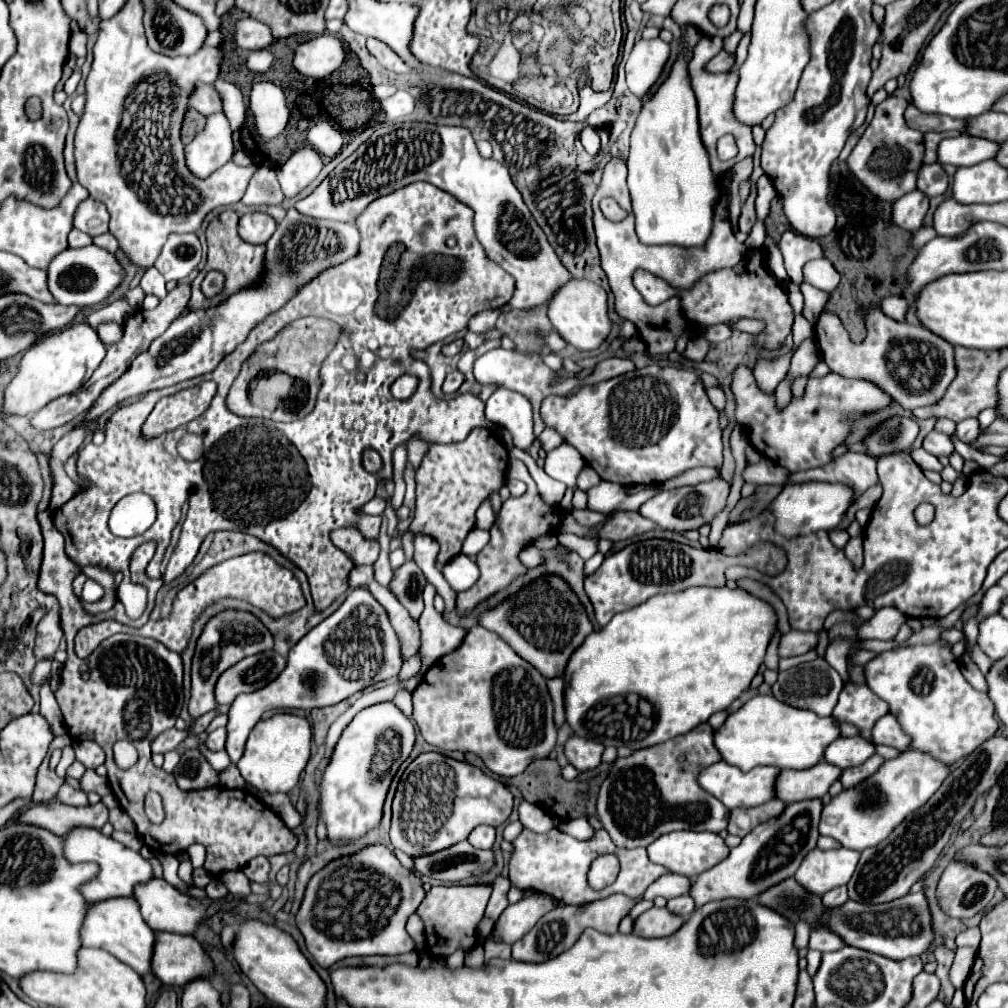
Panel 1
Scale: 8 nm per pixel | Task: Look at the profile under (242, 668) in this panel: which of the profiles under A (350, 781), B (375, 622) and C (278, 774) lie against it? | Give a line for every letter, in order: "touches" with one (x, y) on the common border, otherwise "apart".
A: apart
B: touches (263, 686)
C: apart

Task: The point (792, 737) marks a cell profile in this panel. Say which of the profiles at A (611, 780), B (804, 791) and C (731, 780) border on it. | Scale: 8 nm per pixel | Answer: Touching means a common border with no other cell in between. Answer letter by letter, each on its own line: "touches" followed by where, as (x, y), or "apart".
A: touches (715, 746)
B: touches (801, 768)
C: touches (748, 769)

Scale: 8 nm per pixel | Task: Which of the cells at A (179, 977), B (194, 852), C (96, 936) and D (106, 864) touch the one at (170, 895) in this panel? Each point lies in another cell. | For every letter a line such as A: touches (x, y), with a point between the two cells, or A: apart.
A: touches (173, 932)
B: apart
C: touches (141, 914)
D: touches (139, 882)

